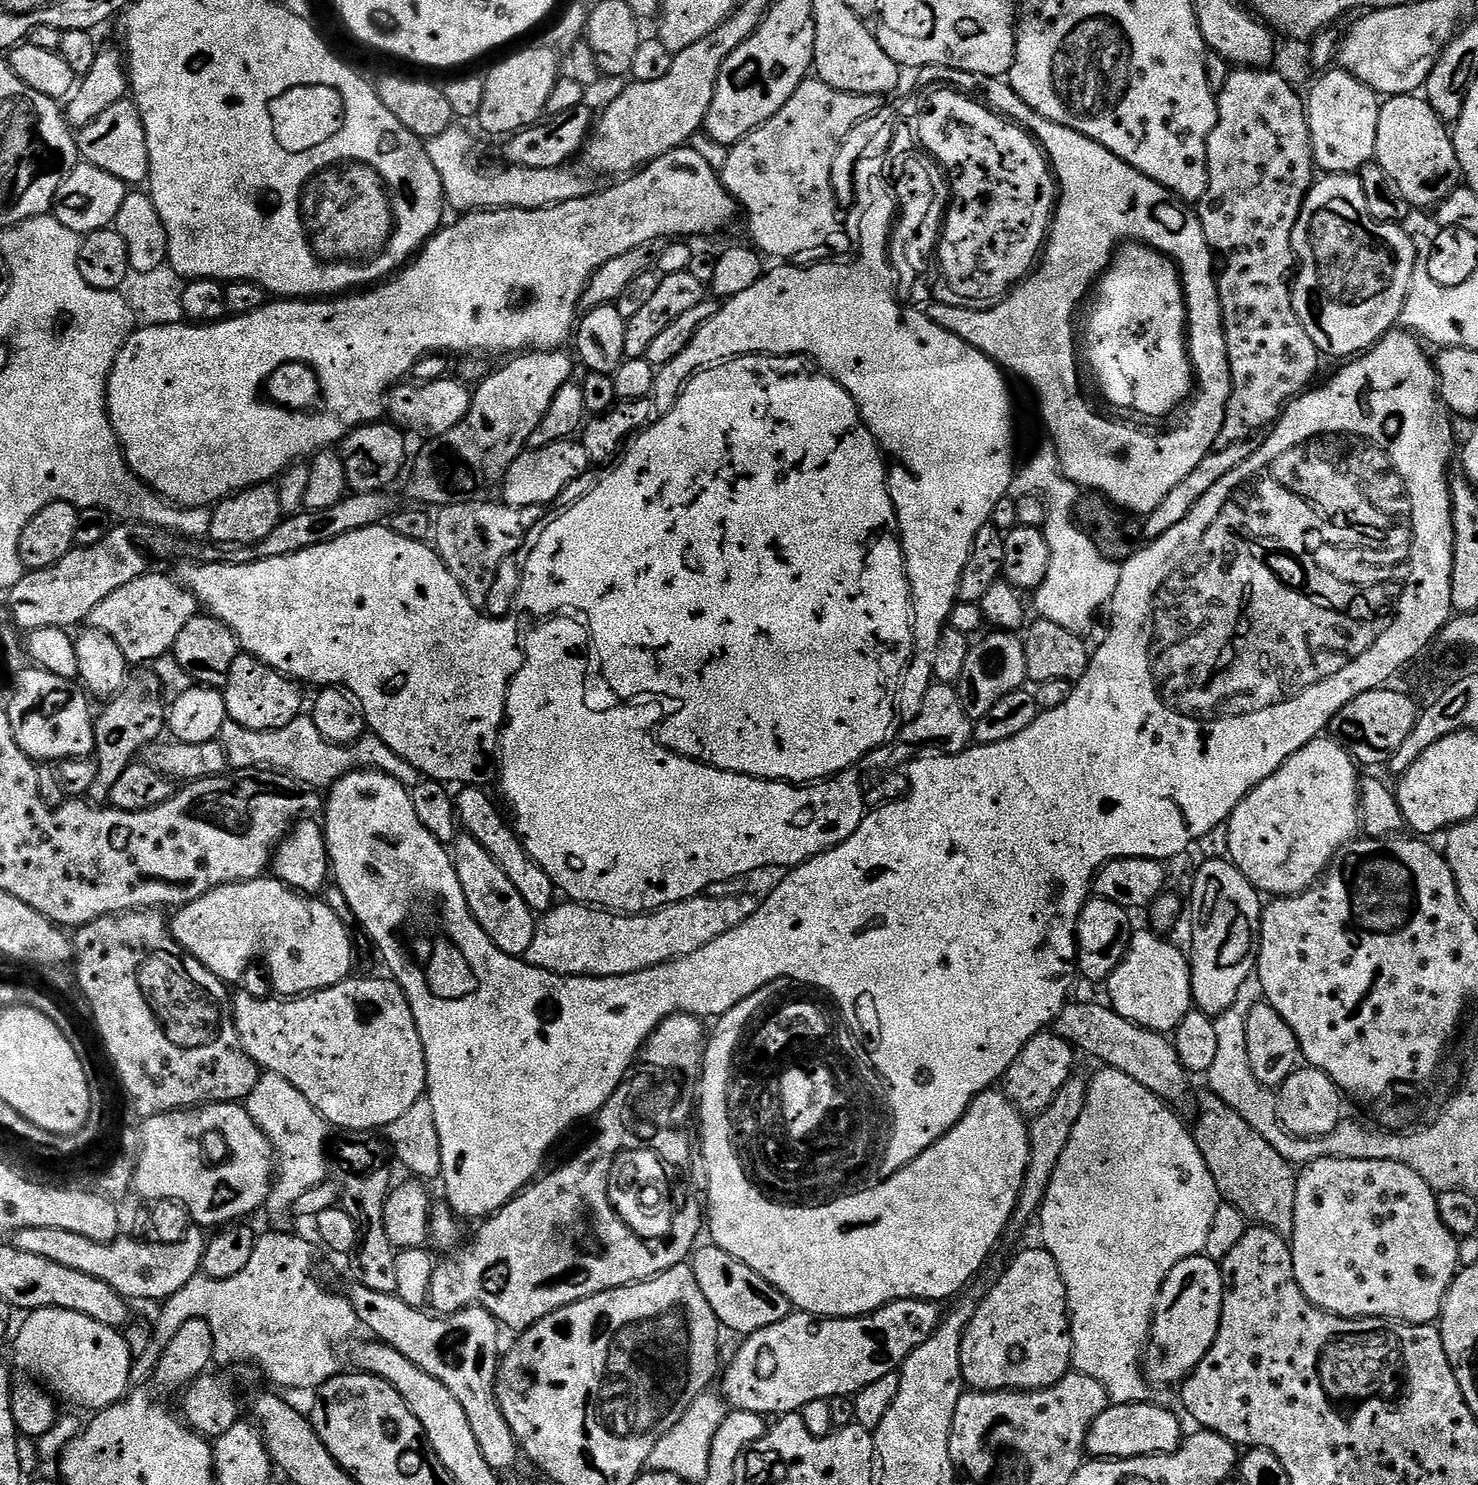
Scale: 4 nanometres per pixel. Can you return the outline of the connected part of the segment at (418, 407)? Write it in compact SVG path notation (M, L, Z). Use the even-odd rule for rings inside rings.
M452 379L435 380L429 384L397 383L386 396L387 419L401 430L428 436L424 438L435 438L454 430L454 426L461 424L470 410L473 389L463 379Z

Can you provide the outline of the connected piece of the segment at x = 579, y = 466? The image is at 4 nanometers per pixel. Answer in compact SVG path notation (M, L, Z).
M576 438L550 442L550 446L542 446L541 448L528 448L521 452L518 458L514 458L512 465L504 471L503 503L510 508L526 506L544 508L555 505L563 491L571 483L581 479L589 471L589 468L590 461L584 445Z

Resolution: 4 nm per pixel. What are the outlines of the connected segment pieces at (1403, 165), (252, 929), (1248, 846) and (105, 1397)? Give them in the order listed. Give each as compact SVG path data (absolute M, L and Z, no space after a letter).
M1420 94L1389 96L1381 103L1374 163L1386 170L1394 186L1398 186L1405 205L1411 207L1413 204L1416 208L1435 209L1462 184L1449 125Z
M261 878L258 880L238 880L235 884L220 884L219 887L205 894L202 898L198 898L194 902L184 905L171 917L170 927L172 929L172 937L184 947L186 951L194 958L198 958L198 962L202 962L202 966L206 966L206 970L210 970L219 980L225 982L233 982L232 980L240 980L244 976L244 971L251 966L255 960L264 960L264 964L268 967L268 976L272 979L272 984L277 988L279 995L284 998L299 998L309 995L313 992L320 992L324 988L329 988L335 984L349 979L353 975L352 972L352 936L348 933L349 925L342 918L338 918L338 914L334 914L334 910L330 910L330 906L325 904L323 899L313 898L308 894L301 894L288 887L287 884L275 878Z
M1317 738L1309 742L1306 746L1302 746L1302 750L1298 750L1283 764L1278 770L1274 770L1274 774L1270 774L1270 778L1266 778L1259 786L1253 788L1246 798L1242 798L1242 802L1238 802L1238 806L1233 810L1231 816L1228 817L1226 823L1228 833L1230 834L1230 846L1228 847L1228 856L1233 866L1245 876L1257 892L1267 894L1269 897L1279 898L1281 896L1299 896L1302 892L1307 892L1313 884L1317 883L1327 872L1332 859L1340 853L1340 849L1351 844L1357 839L1360 827L1360 782L1361 777L1356 776L1358 765L1352 759L1352 755L1344 748L1338 746L1336 740L1331 738Z
M37 1308L29 1311L20 1329L15 1329L12 1344L12 1356L16 1359L15 1367L41 1380L47 1391L53 1397L65 1400L76 1408L92 1408L99 1410L109 1408L112 1404L119 1404L125 1396L129 1395L128 1383L133 1383L132 1365L134 1357L130 1346L124 1340L123 1331L102 1326L102 1322L94 1322L94 1318L86 1318L86 1314L78 1314L74 1310L61 1308Z

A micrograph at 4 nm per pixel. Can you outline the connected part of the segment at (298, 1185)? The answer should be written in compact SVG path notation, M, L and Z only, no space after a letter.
M261 1075L247 1098L246 1107L250 1118L254 1118L256 1125L268 1135L274 1153L272 1192L264 1203L263 1211L268 1212L269 1218L272 1219L271 1231L292 1232L298 1198L329 1179L330 1125L317 1108L306 1102L306 1094L302 1094L302 1090L298 1090L281 1076Z

